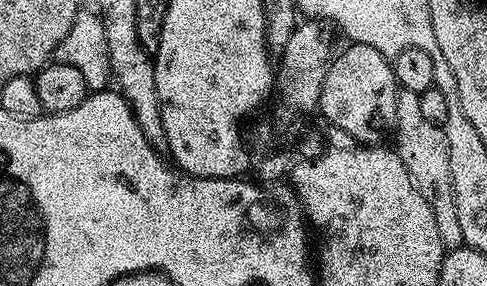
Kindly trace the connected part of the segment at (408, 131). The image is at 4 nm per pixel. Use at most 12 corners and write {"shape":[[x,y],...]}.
{"shape":[[400,89],[393,138],[444,247],[464,245],[449,136]]}

